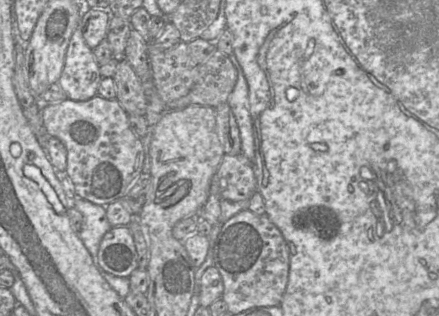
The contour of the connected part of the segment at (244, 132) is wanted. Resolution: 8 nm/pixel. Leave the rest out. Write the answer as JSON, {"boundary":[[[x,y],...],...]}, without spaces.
{"boundary":[[[228,55],[232,63],[238,70],[238,82],[230,94],[227,104],[230,106],[231,111],[237,122],[240,138],[242,153],[252,162],[255,156],[255,136],[253,120],[249,110],[248,102],[248,86],[244,80],[241,68],[234,55]]]}

